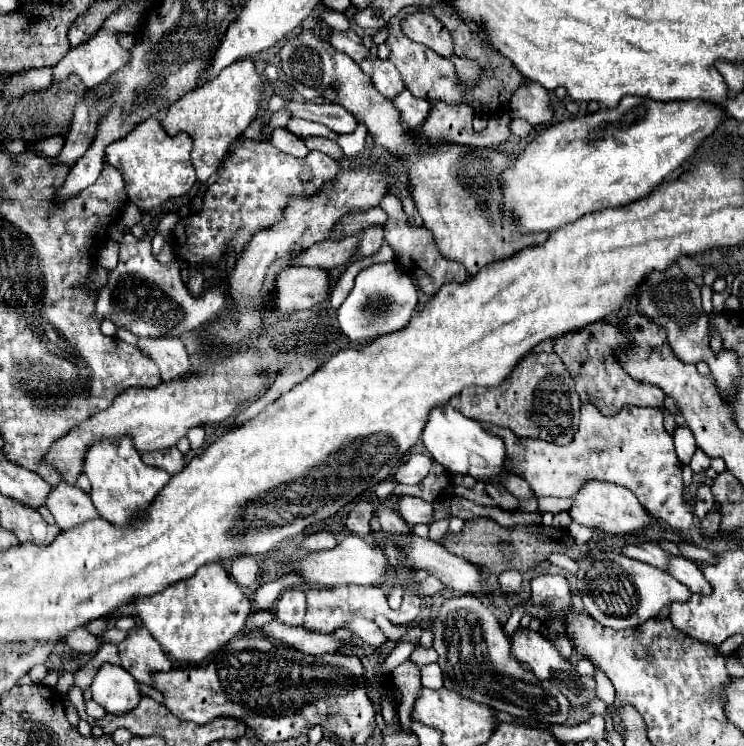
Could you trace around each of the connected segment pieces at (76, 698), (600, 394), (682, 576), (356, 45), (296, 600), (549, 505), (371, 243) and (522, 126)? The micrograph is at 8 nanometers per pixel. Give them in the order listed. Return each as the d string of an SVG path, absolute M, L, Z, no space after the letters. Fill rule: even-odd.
M72 686L72 688L70 688L70 692L66 694L66 704L76 706L76 710L80 712L79 717L81 719L86 719L90 724L94 723L94 720L86 715L84 710L84 698L82 698L82 690L80 690L78 686Z
M594 322L584 330L556 338L554 352L562 358L564 366L572 374L580 402L594 404L602 416L614 416L624 406L662 406L664 400L664 392L660 388L632 380L628 372L624 372L624 368L618 364L616 356L630 346L632 340L622 326L608 322Z
M672 556L670 558L670 574L686 584L694 594L710 594L710 582L706 582L704 574L694 566L694 562L686 558Z
M332 30L328 40L330 40L330 44L332 44L336 50L346 52L346 54L348 54L354 62L358 62L358 64L370 56L370 50L362 44L362 38L360 38L356 32L352 32L352 30L348 30L348 32Z
M300 588L286 590L276 602L276 618L286 626L304 626L306 596Z
M538 498L538 506L542 512L558 514L558 512L568 512L574 502L570 498Z
M368 226L362 230L362 242L358 246L356 256L372 256L378 252L380 244L384 242L384 230L382 226Z
M514 118L514 120L512 120L512 134L520 136L520 138L528 138L528 136L532 134L532 126L530 126L526 120Z

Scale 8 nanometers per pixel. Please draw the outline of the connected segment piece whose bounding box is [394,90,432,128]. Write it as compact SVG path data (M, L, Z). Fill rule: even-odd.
M404 90L396 100L394 100L396 108L400 108L402 112L402 120L406 122L406 126L410 128L420 128L422 122L428 118L432 104L420 98L414 98L408 90Z

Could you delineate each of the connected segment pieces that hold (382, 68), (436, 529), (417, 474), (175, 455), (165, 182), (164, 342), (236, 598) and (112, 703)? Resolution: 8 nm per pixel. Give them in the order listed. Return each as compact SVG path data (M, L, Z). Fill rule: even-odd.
M374 60L374 72L372 72L372 82L378 88L380 94L384 94L386 98L396 98L406 86L404 80L400 76L400 72L396 70L396 66L390 60Z
M436 520L432 526L430 526L430 532L428 532L428 538L434 542L438 542L444 534L448 532L448 520Z
M410 454L408 460L394 472L392 480L398 484L418 484L426 478L432 458L426 454Z
M174 446L172 450L160 450L160 452L148 452L142 456L142 462L148 466L156 466L166 470L168 474L178 474L184 468L184 456Z
M148 118L106 148L106 162L122 174L128 200L140 210L152 210L170 198L184 196L194 186L196 172L190 162L190 150L192 140L186 132L168 136L156 118Z
M138 338L138 348L150 354L158 364L162 382L186 378L186 374L192 370L190 358L180 338Z
M206 564L187 580L166 587L152 596L138 596L134 600L136 616L148 632L162 644L162 650L178 662L200 662L216 652L228 640L244 630L246 618L252 612L250 598L240 590L228 572L218 564Z
M104 664L92 682L92 700L104 706L108 714L126 714L138 706L142 694L136 680L114 664Z

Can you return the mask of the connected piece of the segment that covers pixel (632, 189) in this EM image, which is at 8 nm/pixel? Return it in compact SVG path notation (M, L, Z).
M642 96L622 98L618 108L604 108L588 116L552 124L534 138L522 154L518 154L512 166L502 174L504 182L504 210L518 216L518 226L522 232L554 232L564 224L572 224L588 212L616 208L630 204L638 198L650 194L664 178L682 166L682 162L696 152L704 138L716 132L724 122L726 112L722 106L702 100L674 100L656 102Z

